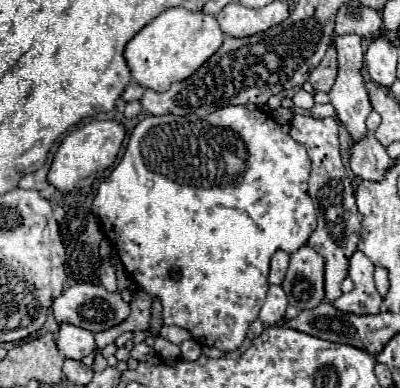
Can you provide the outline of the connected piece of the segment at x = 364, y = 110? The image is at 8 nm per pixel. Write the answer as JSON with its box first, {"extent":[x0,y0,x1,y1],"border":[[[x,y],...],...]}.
{"extent":[328,35,372,141],"border":[[[334,35],[334,45],[336,45],[336,51],[338,51],[338,77],[336,77],[336,83],[334,87],[330,89],[328,97],[330,97],[330,103],[334,105],[340,121],[344,123],[344,127],[350,131],[352,139],[358,141],[366,135],[366,117],[368,113],[372,111],[372,105],[370,105],[370,99],[368,99],[368,93],[366,93],[366,83],[364,83],[364,75],[362,75],[362,65],[364,65],[364,53],[362,53],[362,39],[358,35],[344,35],[344,37],[338,37]]]}

